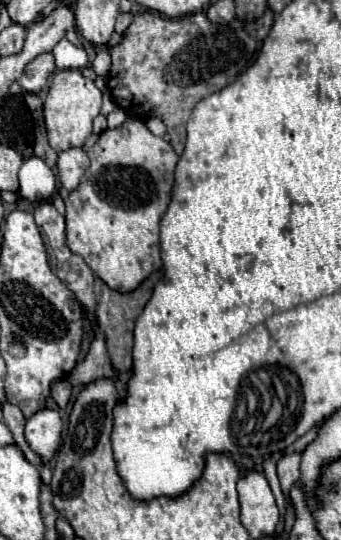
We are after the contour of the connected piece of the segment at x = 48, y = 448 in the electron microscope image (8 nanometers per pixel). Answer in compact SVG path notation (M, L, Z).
M44 408L40 412L36 412L24 428L26 440L30 444L30 448L44 460L50 460L54 456L54 452L60 446L60 436L62 436L62 420L58 416L58 412Z

